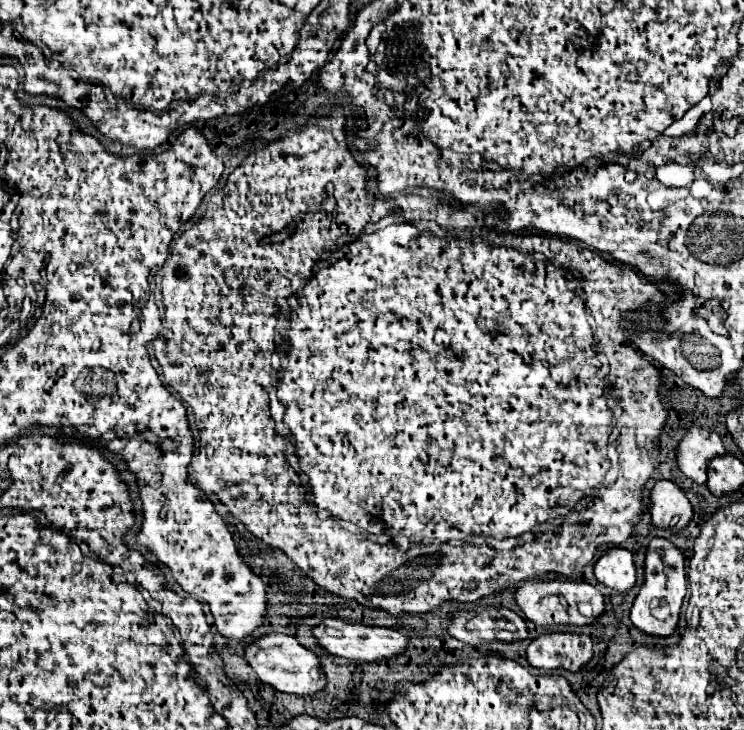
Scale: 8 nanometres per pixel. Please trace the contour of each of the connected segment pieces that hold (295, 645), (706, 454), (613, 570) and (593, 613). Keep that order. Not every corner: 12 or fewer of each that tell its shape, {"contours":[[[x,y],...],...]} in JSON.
{"contours":[[[266,633],[244,659],[262,683],[306,697],[326,685],[294,637]],[[690,427],[676,447],[678,469],[706,483],[712,455],[726,451],[710,427]],[[610,547],[594,563],[598,583],[628,591],[636,583],[632,553]],[[526,581],[514,593],[540,627],[592,623],[602,593],[586,581]]]}

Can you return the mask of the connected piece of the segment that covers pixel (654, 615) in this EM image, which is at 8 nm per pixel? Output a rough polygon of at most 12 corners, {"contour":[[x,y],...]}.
{"contour":[[666,537],[646,549],[630,619],[670,635],[686,595],[684,553]]}

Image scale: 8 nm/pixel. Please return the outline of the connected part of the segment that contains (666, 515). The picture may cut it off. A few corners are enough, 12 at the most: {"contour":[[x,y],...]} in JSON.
{"contour":[[660,479],[650,491],[656,527],[684,529],[692,505],[674,481]]}

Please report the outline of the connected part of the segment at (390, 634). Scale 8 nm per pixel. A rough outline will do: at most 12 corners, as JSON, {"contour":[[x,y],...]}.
{"contour":[[338,617],[312,627],[330,655],[368,663],[408,645],[396,629]]}

